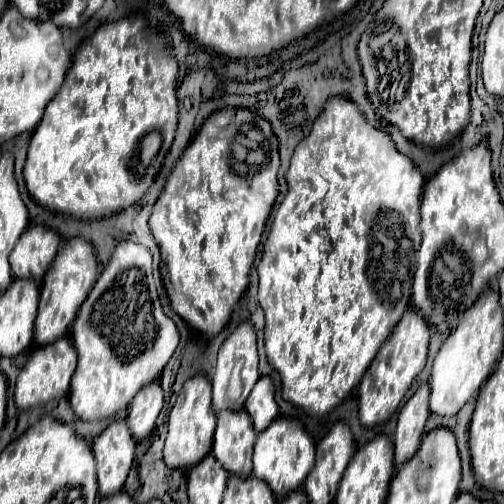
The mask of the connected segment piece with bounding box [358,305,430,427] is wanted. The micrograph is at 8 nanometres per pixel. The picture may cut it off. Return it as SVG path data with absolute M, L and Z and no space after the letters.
M410 305L410 309L404 313L402 321L396 325L390 339L382 345L380 353L376 355L372 367L368 369L368 373L364 375L358 387L358 415L364 427L376 427L388 421L392 413L398 409L412 381L420 375L420 371L426 365L428 341L430 341L428 323L422 321L422 317L418 317L418 311Z

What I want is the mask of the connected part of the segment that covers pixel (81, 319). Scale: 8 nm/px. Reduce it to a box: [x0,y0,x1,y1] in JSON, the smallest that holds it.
[70,241,178,421]

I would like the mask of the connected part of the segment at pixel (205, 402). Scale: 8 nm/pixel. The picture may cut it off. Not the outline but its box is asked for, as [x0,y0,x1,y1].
[164,375,216,471]

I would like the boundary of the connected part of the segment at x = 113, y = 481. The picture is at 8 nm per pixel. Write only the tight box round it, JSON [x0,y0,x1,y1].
[92,421,136,497]

